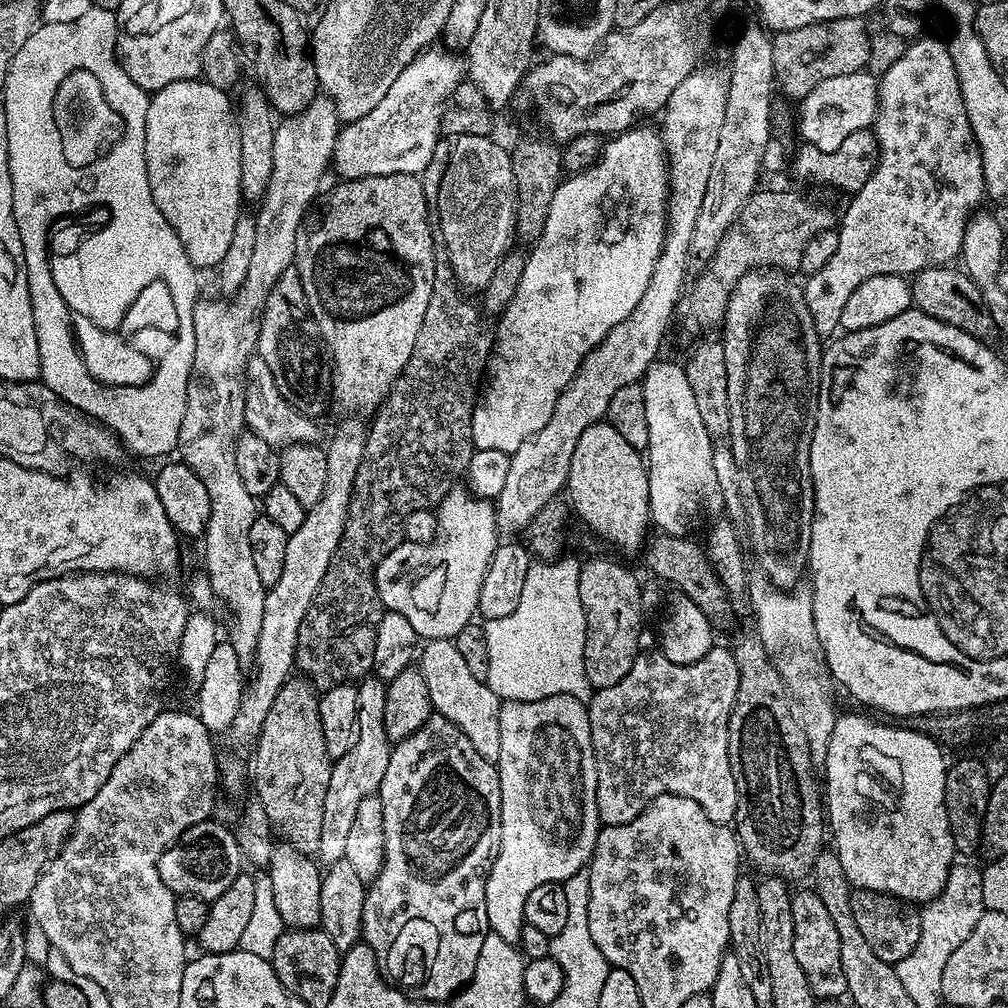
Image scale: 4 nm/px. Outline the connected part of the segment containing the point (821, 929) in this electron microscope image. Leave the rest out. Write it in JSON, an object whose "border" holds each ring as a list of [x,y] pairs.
{"border":[[[807,890],[808,892],[796,892],[792,897],[792,909],[794,910],[794,954],[798,957],[798,966],[802,966],[802,974],[806,974],[806,983],[810,985],[810,990],[816,996],[817,1001],[824,1002],[824,1000],[836,1000],[841,995],[842,997],[847,993],[846,974],[842,974],[842,954],[838,943],[838,929],[835,928],[833,920],[830,918],[830,913],[826,910],[826,905],[822,903],[822,898],[818,898],[818,894],[814,890]]]}

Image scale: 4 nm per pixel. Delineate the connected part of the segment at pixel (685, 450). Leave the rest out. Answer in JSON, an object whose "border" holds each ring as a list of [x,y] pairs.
{"border":[[[657,360],[644,372],[640,383],[643,386],[646,422],[649,423],[646,449],[649,519],[665,535],[689,535],[702,517],[717,517],[725,509],[724,495],[714,468],[714,438],[703,425],[689,379],[679,363]]]}

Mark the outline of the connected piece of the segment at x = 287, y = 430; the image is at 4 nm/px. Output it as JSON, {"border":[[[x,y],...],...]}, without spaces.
{"border":[[[259,354],[250,356],[245,368],[244,423],[249,431],[258,434],[273,448],[285,448],[294,444],[317,445],[323,441],[322,432],[316,424],[318,422],[313,417],[298,412],[278,390],[269,366]]]}

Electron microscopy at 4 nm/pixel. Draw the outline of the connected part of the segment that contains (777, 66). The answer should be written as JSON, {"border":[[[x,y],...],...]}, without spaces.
{"border":[[[861,17],[834,18],[810,26],[798,26],[798,30],[778,32],[772,36],[774,64],[772,75],[777,89],[788,96],[803,98],[818,82],[826,78],[838,78],[838,74],[850,74],[868,67],[870,58],[870,28]]]}

